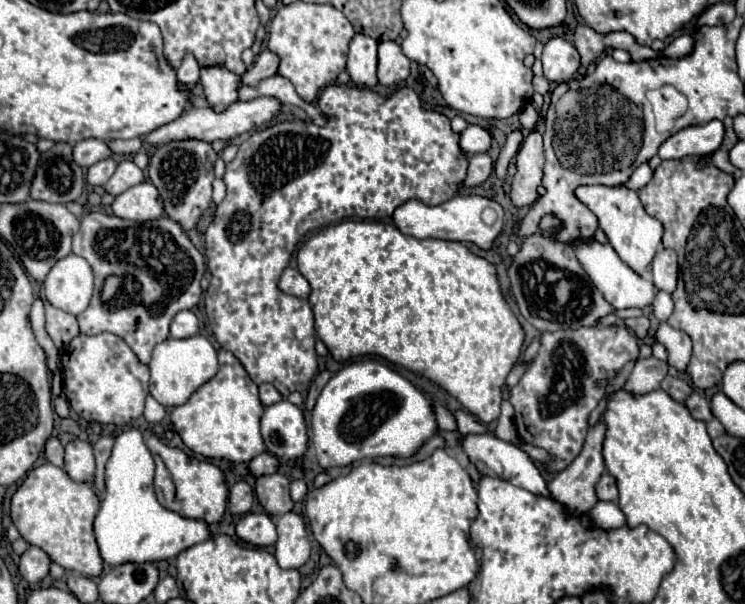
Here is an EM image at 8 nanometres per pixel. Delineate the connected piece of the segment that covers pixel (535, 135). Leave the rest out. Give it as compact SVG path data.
M537 126L517 152L517 174L511 182L511 202L517 208L537 200L537 186L543 178L543 138L539 130Z

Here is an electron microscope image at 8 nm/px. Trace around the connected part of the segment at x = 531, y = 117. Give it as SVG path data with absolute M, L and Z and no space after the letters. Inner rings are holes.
M527 104L525 108L519 113L519 122L521 126L528 130L533 130L537 125L539 113L532 104Z

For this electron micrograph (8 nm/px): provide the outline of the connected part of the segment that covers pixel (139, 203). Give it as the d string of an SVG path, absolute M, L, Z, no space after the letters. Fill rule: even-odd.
M141 182L123 194L119 194L113 202L113 214L125 220L147 222L161 218L165 214L161 196L151 182Z

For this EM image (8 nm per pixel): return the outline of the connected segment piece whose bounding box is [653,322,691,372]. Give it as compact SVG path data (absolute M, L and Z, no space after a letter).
M659 322L655 334L653 334L653 340L663 344L669 352L669 366L677 368L679 372L683 372L689 364L689 358L691 358L691 338L681 332L681 330L675 330L671 326L667 326L665 322Z

